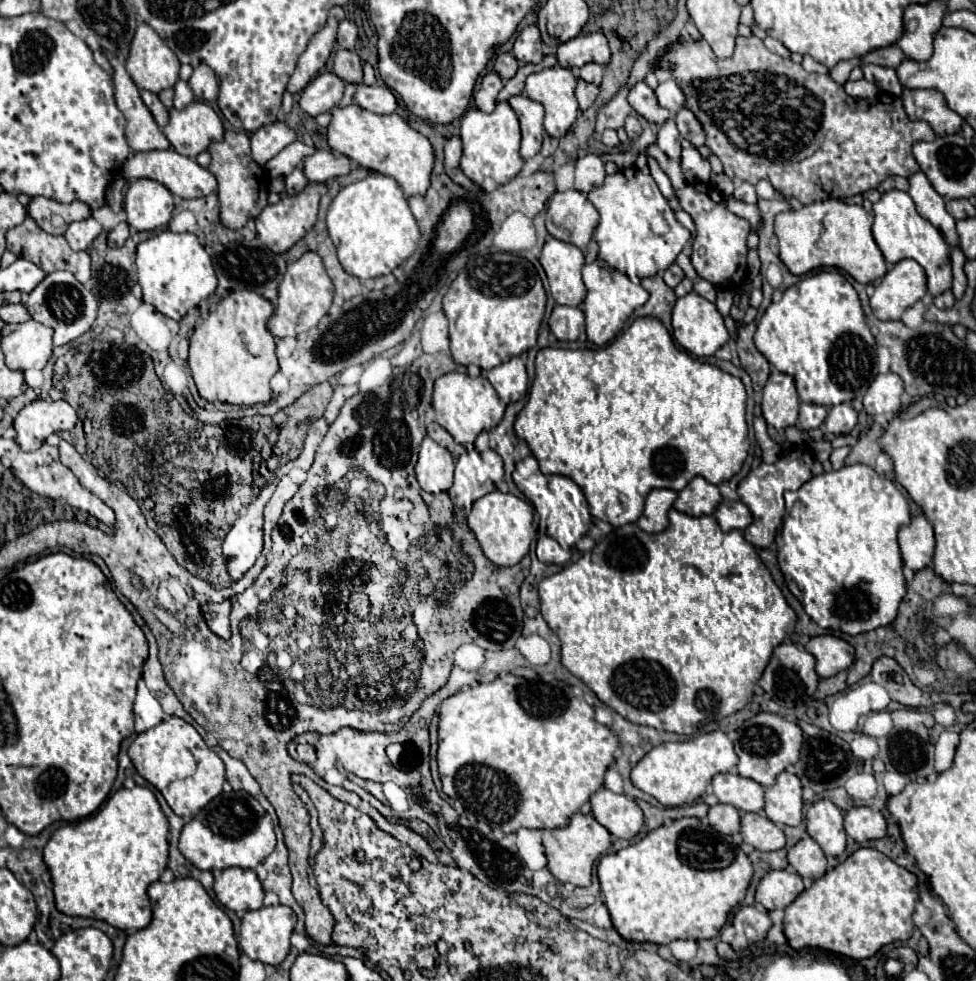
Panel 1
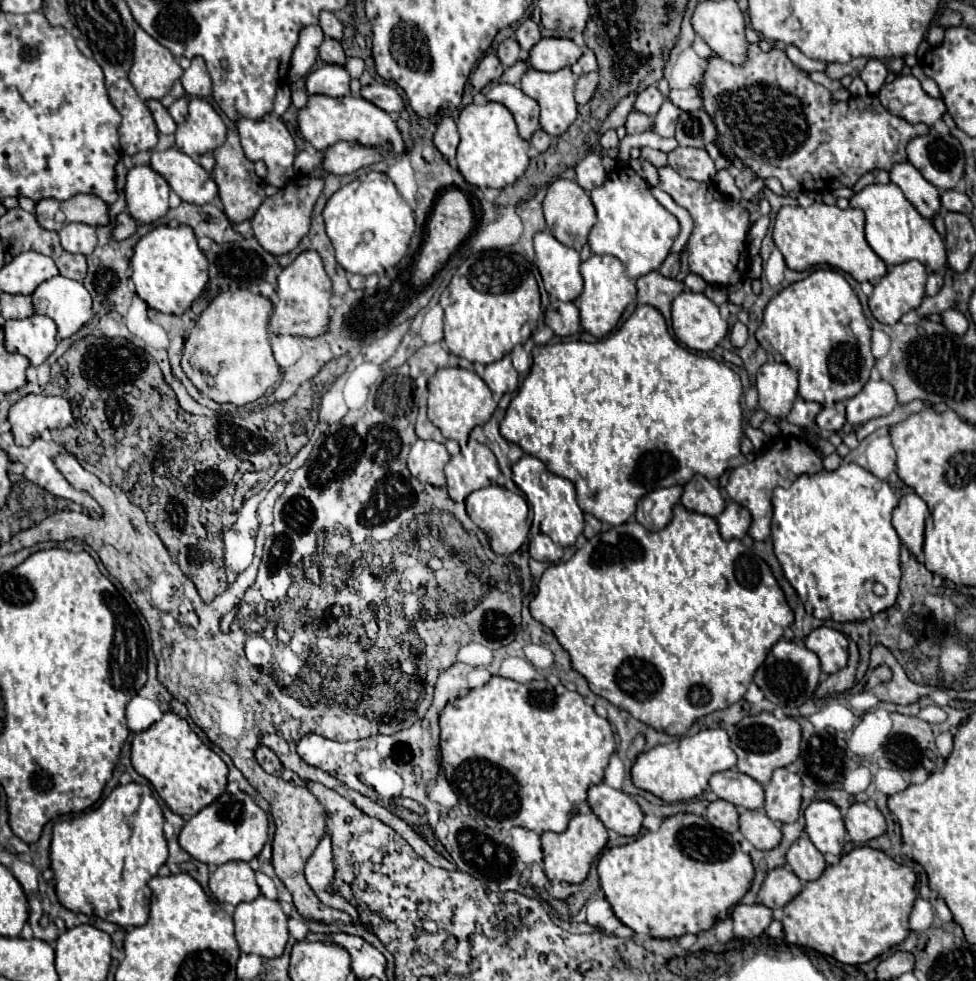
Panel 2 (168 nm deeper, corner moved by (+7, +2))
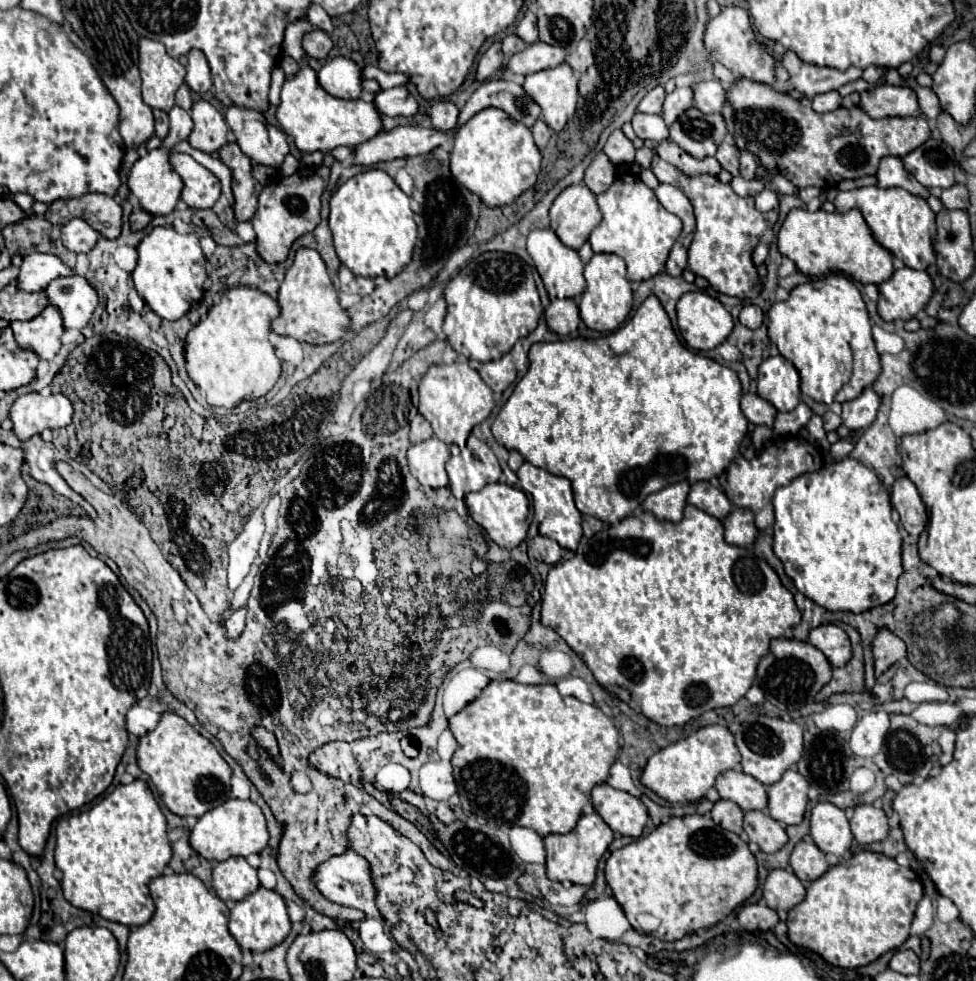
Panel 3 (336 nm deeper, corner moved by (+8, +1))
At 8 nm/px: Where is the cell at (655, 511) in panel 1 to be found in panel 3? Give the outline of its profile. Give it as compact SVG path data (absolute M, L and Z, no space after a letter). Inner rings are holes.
M687 481L669 485L657 493L651 493L643 501L641 509L647 513L653 513L659 521L677 523L683 517L683 507L687 505L687 493L689 493Z

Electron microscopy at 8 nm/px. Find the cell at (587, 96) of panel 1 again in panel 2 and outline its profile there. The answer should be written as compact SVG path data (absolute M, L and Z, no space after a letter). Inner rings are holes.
M588 72L586 76L580 76L576 80L576 102L580 106L584 106L592 98L596 86L598 86L598 74L596 72Z

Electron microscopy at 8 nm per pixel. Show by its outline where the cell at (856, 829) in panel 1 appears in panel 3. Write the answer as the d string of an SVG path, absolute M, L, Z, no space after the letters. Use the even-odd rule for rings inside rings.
M857 805L853 817L849 819L849 825L855 841L861 845L883 841L889 833L887 817L877 805Z

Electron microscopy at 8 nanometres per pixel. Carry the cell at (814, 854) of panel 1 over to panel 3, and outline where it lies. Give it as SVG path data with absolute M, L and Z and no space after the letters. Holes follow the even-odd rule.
M799 841L795 845L789 863L803 885L809 885L811 881L819 879L829 869L825 853L821 853L821 849L817 849L817 845L809 841Z

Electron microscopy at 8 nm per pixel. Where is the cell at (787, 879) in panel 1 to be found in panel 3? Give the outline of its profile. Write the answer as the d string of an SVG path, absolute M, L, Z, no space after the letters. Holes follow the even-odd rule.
M773 869L763 885L763 899L775 911L789 911L805 899L805 887L791 869Z

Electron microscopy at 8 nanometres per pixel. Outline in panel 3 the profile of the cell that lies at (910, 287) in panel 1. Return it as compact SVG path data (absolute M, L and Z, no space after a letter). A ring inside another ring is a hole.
M911 267L897 269L889 281L879 285L877 311L883 321L915 317L933 295L933 281L925 271Z

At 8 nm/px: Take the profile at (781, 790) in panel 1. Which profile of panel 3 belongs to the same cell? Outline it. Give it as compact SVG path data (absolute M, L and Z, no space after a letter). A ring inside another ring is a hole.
M785 771L781 781L769 785L769 815L783 825L797 825L803 821L807 809L809 783L797 771Z

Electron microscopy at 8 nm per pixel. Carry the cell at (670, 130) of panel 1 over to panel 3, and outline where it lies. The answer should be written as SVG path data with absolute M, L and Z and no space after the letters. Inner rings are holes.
M675 89L673 93L669 93L667 97L665 97L665 103L663 103L663 113L661 113L661 117L665 119L665 123L667 123L667 127L671 127L673 125L673 121L681 115L681 113L685 113L689 107L693 105L693 91L691 89Z

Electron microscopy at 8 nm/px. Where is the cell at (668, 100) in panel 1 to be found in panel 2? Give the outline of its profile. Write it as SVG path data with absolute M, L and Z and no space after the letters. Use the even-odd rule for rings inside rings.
M688 88L688 90L672 90L670 94L670 100L686 110L686 112L692 112L692 110L700 110L702 108L702 98L698 96L698 88Z

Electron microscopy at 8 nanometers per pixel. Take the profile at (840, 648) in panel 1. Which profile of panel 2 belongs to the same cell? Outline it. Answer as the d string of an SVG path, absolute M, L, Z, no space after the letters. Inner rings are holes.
M820 626L806 638L806 648L818 654L824 674L834 674L848 662L848 640L842 632Z

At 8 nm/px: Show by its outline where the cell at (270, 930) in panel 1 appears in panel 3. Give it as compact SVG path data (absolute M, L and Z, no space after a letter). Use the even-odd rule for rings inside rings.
M259 887L255 893L245 897L243 901L235 903L235 907L231 909L231 917L229 917L229 931L235 937L235 941L239 943L239 947L245 951L255 953L255 951L273 949L291 931L291 923L289 923L289 915L287 915L287 907L285 907L283 897L277 895L275 891Z

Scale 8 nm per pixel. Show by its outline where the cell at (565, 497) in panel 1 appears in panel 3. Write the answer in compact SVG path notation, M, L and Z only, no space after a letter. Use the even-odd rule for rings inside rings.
M523 463L517 471L521 489L533 497L533 511L539 521L539 533L555 539L563 549L577 549L577 543L581 539L581 513L577 511L573 503L573 491L571 483L565 477L557 477L541 467L535 467L531 463Z

